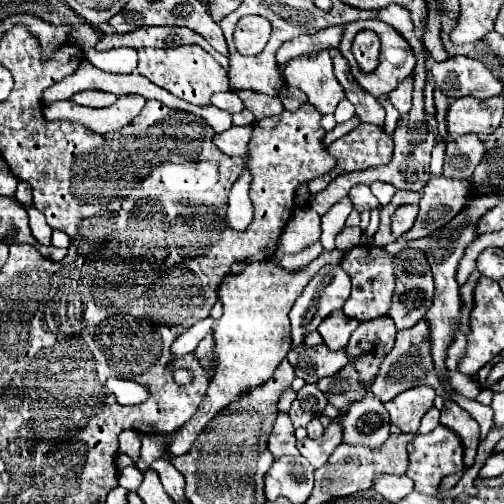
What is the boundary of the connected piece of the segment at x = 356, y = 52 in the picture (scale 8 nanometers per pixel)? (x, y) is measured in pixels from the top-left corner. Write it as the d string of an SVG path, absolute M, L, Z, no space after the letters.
M360 31L352 41L352 55L358 61L358 67L362 73L376 71L380 65L380 41L376 33Z

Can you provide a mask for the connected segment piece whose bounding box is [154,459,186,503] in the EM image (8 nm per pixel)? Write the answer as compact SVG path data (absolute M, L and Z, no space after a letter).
M158 459L154 463L154 469L158 471L164 487L166 487L166 493L178 503L178 501L186 501L186 481L184 481L184 475L172 465L172 463L162 463L162 459Z

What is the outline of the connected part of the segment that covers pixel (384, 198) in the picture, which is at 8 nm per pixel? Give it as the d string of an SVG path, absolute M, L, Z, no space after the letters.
M380 181L372 183L372 185L370 185L370 189L372 189L374 197L376 197L382 205L390 203L390 201L392 201L392 197L394 197L394 193L396 193L396 189L394 189L394 187L390 187L390 185L386 185L386 183L380 183Z

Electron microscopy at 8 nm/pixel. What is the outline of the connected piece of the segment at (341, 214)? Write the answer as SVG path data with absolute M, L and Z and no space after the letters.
M349 197L334 204L329 211L321 217L320 242L325 250L335 249L336 235L345 227L345 221L353 210Z

